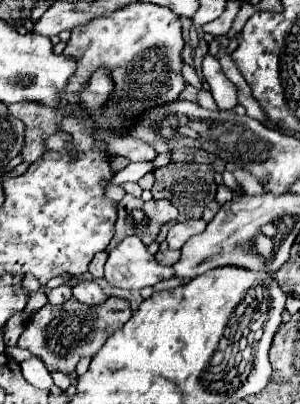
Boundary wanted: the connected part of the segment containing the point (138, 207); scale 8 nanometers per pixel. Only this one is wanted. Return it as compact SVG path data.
M124 195L124 199L116 203L116 211L116 233L110 247L114 247L114 243L122 241L126 235L138 235L144 245L150 245L156 239L160 227L178 217L178 209L170 201L144 201L132 195Z

